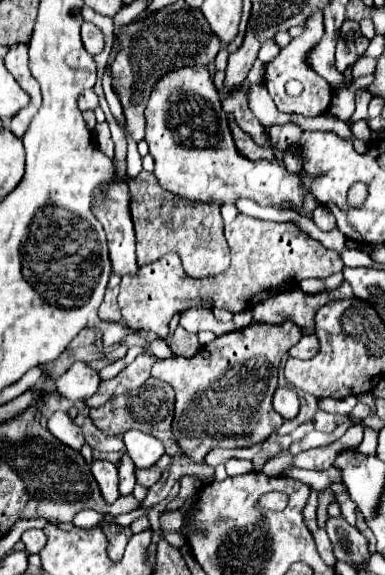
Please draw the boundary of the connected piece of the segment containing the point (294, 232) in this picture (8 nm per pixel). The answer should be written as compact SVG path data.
M238 213L238 217L230 225L226 225L224 233L230 247L232 263L228 271L220 275L192 279L184 273L180 257L176 253L168 253L160 261L140 267L138 275L122 277L118 305L126 323L132 329L148 329L154 331L160 339L166 339L168 323L176 313L192 307L218 307L230 313L250 311L256 303L266 301L266 297L284 293L304 279L324 279L336 271L342 271L344 267L336 251L326 249L322 243L308 237L292 223L260 221Z

